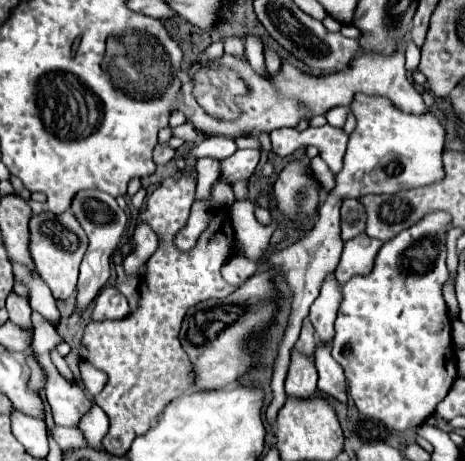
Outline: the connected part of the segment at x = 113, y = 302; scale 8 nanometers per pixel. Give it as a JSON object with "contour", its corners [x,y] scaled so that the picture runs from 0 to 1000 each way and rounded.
{"contour":[[[228,620],[215,629],[215,638],[202,651],[202,677],[198,677],[198,694],[202,698],[219,698],[219,694],[258,694],[280,677],[275,668],[275,651],[262,633],[254,633],[254,625],[245,620]]]}

